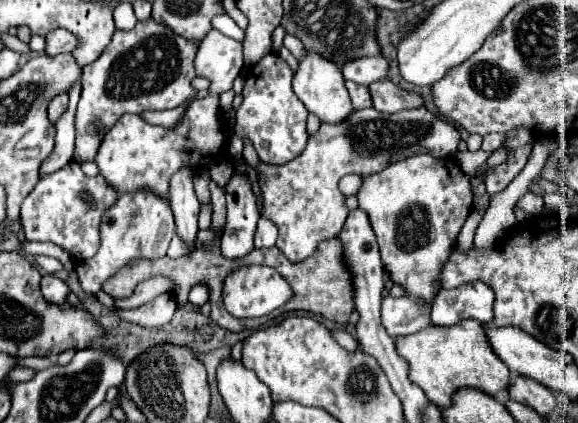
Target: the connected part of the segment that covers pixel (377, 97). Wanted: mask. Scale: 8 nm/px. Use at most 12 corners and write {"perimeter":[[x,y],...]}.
{"perimeter":[[386,78],[368,86],[378,112],[420,108],[418,94],[400,90]]}

